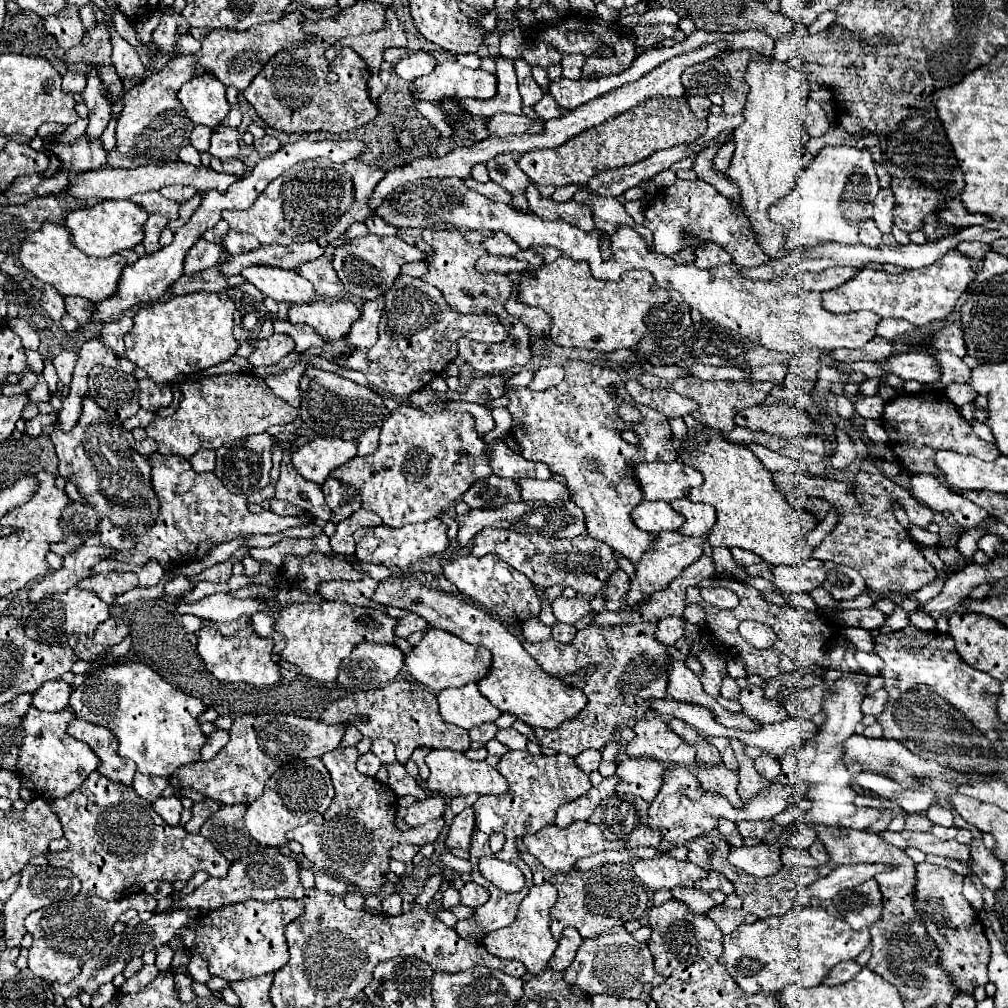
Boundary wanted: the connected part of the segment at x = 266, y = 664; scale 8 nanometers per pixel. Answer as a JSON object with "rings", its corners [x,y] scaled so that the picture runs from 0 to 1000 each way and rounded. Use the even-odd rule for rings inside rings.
{"rings":[[[201,621],[197,625],[195,647],[199,649],[207,667],[219,677],[243,677],[243,679],[251,679],[251,681],[269,681],[275,675],[279,675],[277,661],[269,655],[271,635],[255,631],[249,621],[243,621],[229,633],[217,631],[217,629],[209,627],[209,623]]]}

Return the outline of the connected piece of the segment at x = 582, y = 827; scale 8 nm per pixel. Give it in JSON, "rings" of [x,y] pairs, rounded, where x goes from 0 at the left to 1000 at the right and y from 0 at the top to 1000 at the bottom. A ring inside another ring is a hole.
{"rings":[[[570,815],[563,821],[555,821],[549,817],[549,819],[535,823],[529,829],[519,829],[519,837],[521,837],[523,845],[529,847],[541,861],[545,861],[549,865],[559,865],[559,867],[564,867],[566,863],[570,863],[570,855],[574,851],[580,851],[580,849],[586,849],[586,847],[592,847],[598,843],[608,843],[606,833],[602,833],[598,829],[598,825],[594,823],[594,819],[590,819],[586,815]]]}

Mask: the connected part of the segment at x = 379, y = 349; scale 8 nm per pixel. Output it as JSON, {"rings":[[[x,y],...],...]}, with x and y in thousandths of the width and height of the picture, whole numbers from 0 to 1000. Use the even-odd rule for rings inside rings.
{"rings":[[[396,274],[392,278],[390,286],[382,292],[382,308],[380,308],[380,313],[376,319],[374,341],[368,347],[350,347],[346,353],[336,355],[334,361],[360,369],[364,373],[366,381],[372,383],[374,387],[380,387],[390,393],[406,393],[406,391],[418,387],[420,383],[424,383],[428,379],[428,375],[436,373],[443,365],[443,361],[447,361],[453,355],[453,345],[449,345],[449,343],[451,343],[453,335],[457,335],[457,333],[463,333],[463,335],[475,337],[475,339],[499,339],[503,335],[503,327],[493,317],[493,313],[449,310],[432,284],[424,282],[418,276]]]}

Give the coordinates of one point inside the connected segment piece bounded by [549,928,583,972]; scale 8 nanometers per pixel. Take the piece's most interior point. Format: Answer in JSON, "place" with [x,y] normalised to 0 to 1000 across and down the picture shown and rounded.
{"place":[563,936]}

